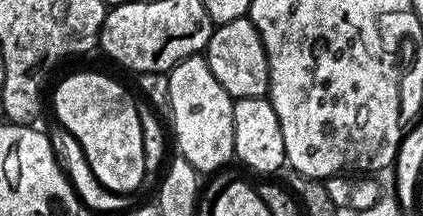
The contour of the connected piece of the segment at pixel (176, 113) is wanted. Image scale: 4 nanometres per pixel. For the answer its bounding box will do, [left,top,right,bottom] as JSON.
[168,54,235,173]

